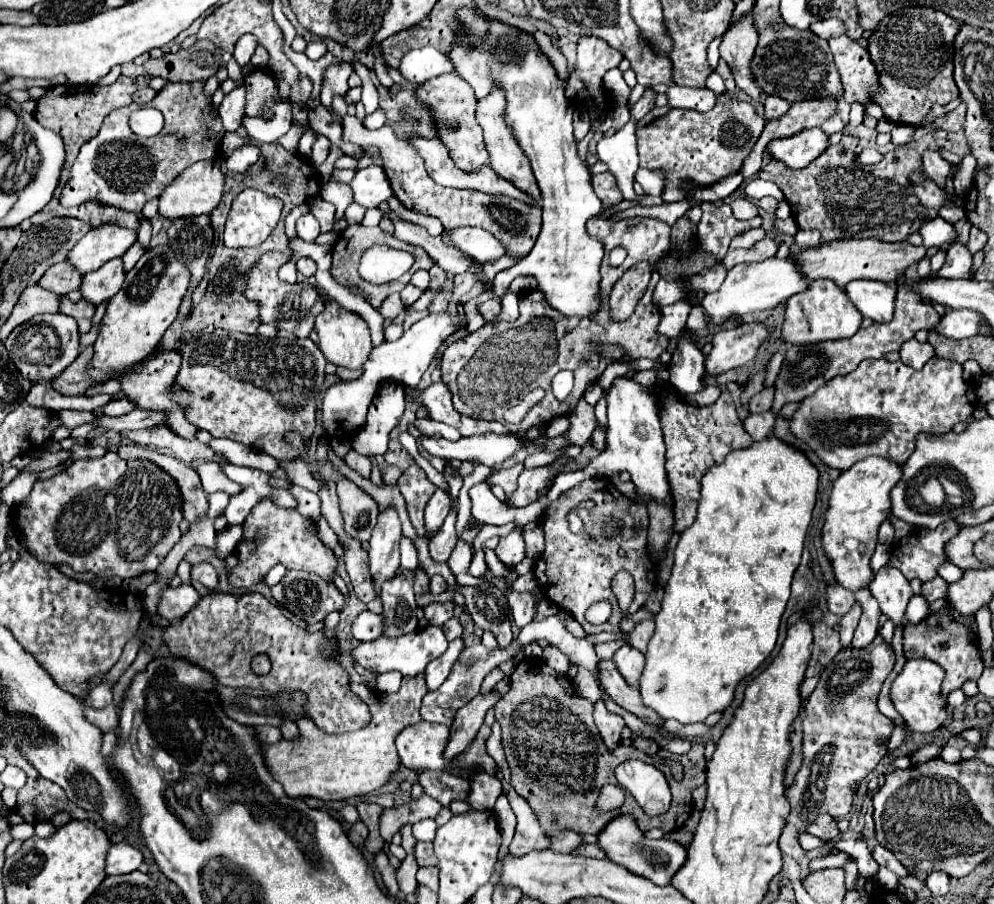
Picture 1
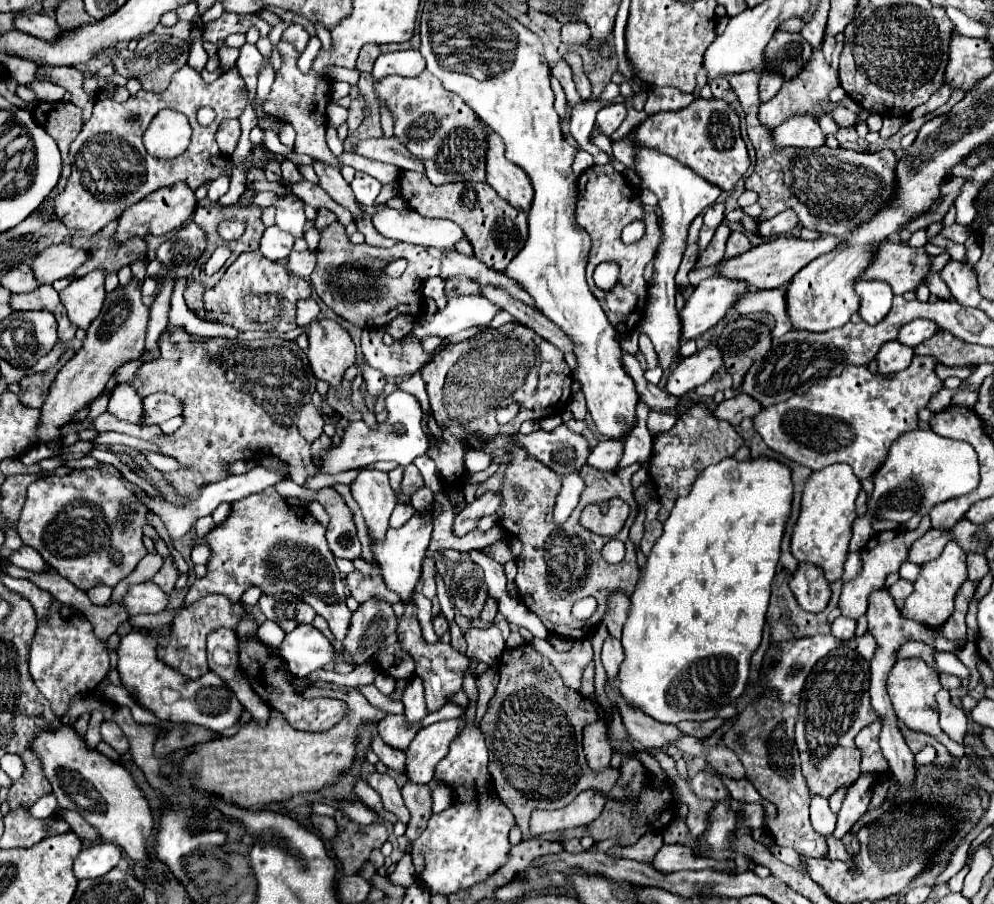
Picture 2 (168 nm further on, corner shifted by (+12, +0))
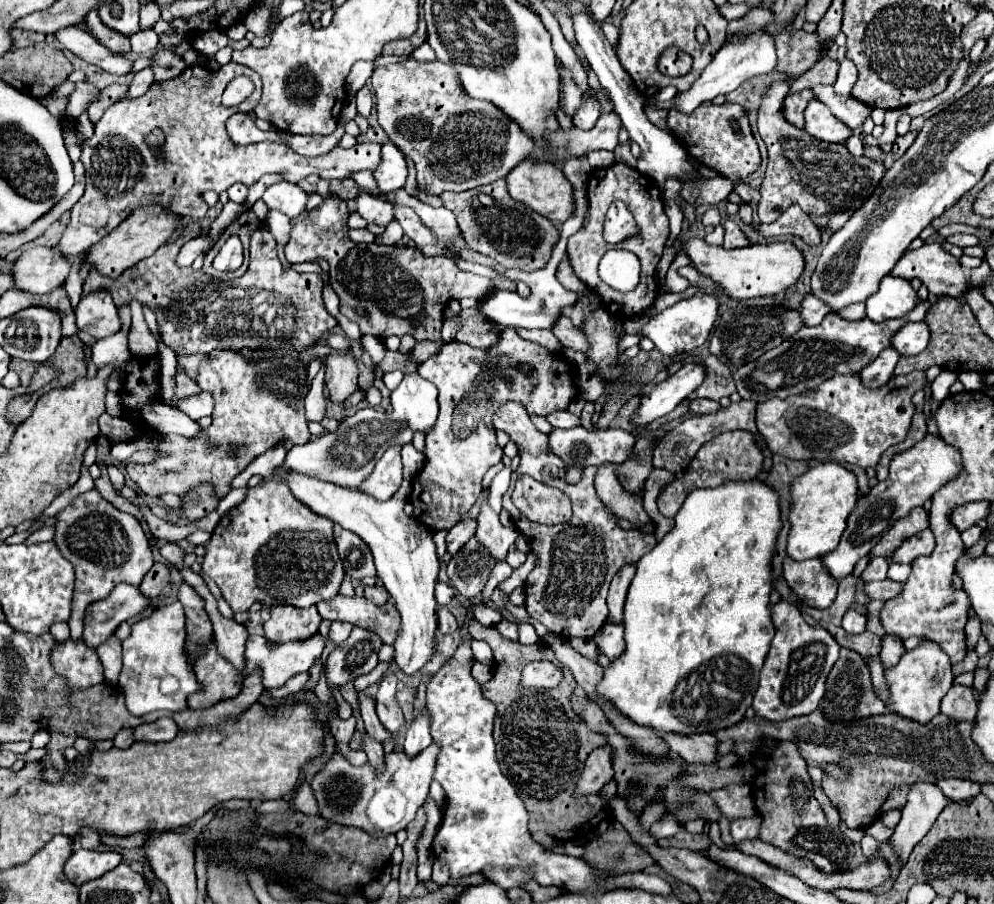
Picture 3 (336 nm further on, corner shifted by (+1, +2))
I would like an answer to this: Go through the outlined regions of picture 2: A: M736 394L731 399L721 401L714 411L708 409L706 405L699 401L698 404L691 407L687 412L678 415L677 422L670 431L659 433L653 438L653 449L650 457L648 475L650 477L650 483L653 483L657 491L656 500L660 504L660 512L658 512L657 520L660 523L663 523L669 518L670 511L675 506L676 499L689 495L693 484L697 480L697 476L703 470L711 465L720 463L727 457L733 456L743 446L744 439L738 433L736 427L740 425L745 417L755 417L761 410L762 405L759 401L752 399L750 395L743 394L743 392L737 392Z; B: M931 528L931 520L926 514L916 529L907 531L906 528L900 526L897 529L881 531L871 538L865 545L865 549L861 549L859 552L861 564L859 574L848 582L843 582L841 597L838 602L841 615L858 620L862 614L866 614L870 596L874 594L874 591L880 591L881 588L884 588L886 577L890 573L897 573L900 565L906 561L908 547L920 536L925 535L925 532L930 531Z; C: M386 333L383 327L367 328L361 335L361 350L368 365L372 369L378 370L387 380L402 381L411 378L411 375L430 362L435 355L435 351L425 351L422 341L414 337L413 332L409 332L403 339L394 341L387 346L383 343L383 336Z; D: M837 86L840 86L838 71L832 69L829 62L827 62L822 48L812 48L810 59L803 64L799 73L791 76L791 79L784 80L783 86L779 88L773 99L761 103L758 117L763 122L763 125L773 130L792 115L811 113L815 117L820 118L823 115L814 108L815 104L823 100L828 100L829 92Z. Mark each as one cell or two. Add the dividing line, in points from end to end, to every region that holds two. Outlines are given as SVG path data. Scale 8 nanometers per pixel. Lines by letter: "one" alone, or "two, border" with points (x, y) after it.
A: two, border (712, 411), (711, 413), (719, 420), (736, 426)
B: one
C: one
D: one

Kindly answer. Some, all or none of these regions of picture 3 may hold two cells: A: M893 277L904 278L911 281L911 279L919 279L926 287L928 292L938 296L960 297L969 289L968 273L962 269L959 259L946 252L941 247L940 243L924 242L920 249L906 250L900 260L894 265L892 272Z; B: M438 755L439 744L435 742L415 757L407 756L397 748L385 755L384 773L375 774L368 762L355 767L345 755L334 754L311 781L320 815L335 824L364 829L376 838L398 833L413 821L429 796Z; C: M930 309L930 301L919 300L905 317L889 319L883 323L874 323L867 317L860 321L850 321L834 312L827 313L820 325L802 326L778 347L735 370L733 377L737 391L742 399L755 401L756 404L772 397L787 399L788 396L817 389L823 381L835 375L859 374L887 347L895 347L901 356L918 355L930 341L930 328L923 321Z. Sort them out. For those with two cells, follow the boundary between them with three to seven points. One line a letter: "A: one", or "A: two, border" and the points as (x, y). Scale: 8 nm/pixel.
A: one
B: one
C: two, border (922, 320), (907, 322), (890, 339), (891, 345)

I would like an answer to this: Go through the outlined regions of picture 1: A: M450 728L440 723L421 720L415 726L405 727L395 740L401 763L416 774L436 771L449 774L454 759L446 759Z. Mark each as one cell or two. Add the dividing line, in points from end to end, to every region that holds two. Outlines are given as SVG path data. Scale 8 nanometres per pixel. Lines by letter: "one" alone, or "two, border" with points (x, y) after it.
A: one

